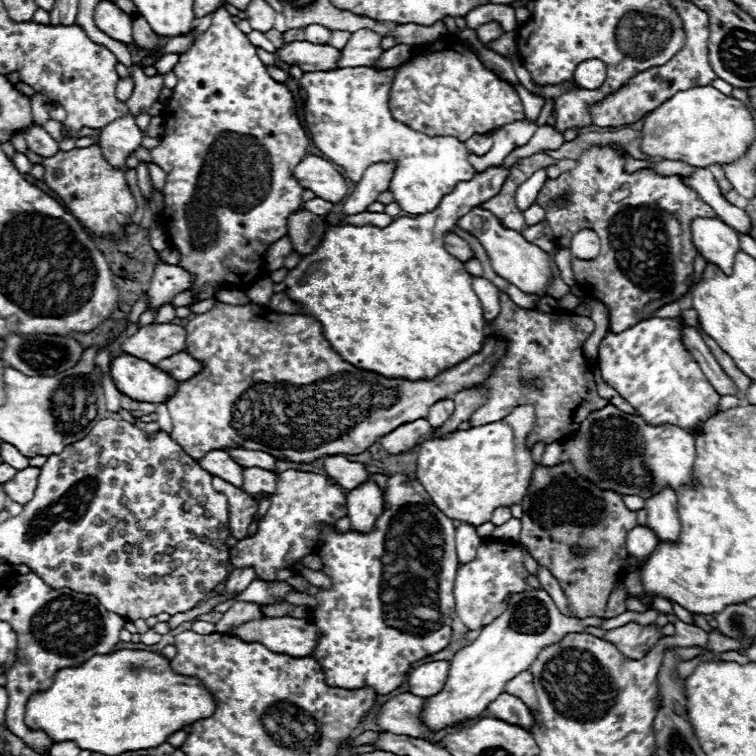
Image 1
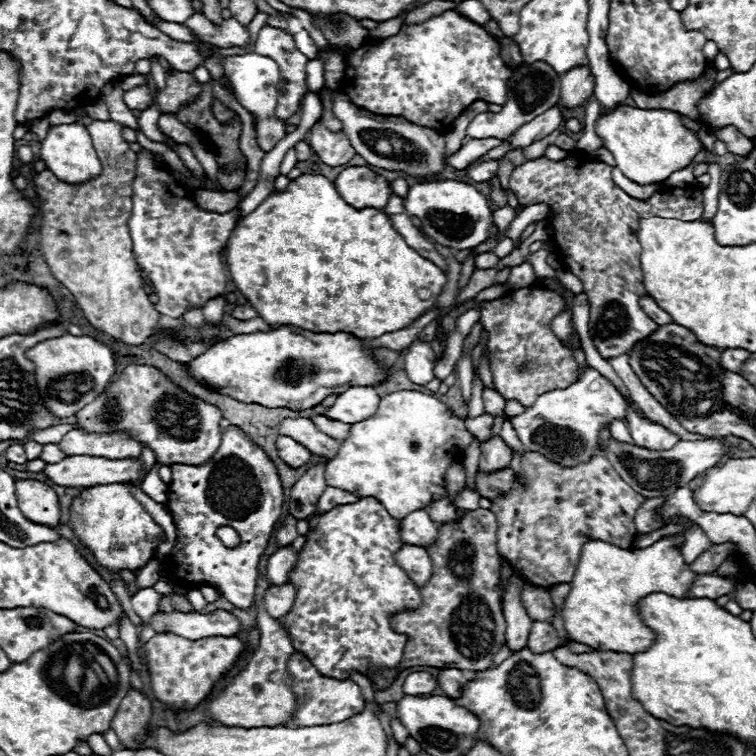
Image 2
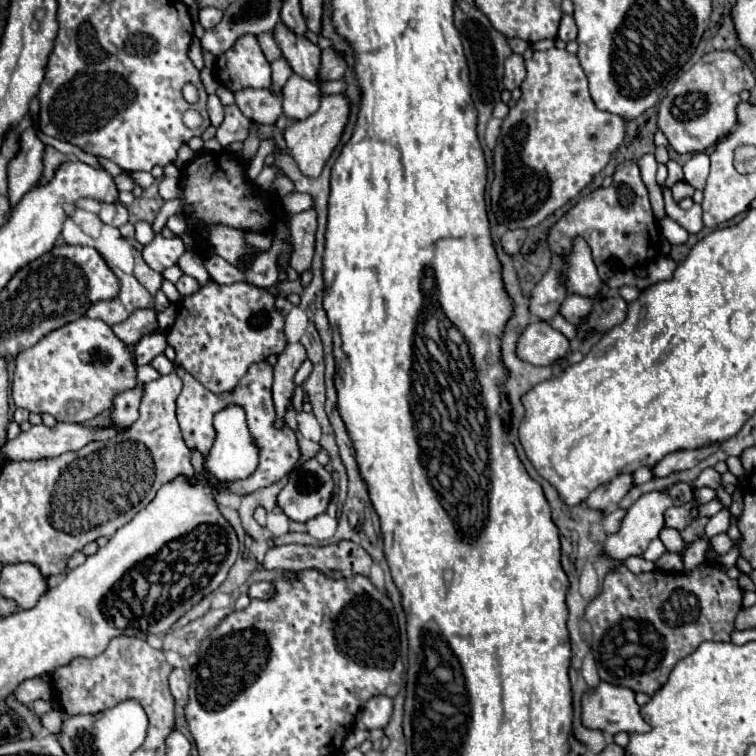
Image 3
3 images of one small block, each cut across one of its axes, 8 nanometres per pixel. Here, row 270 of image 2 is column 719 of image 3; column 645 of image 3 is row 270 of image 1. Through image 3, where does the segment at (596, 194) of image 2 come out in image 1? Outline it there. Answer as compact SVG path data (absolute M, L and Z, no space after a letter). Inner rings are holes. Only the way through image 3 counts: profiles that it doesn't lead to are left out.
M590 148L578 160L578 166L572 172L563 173L556 180L546 180L540 190L536 202L546 210L546 220L554 232L554 242L558 246L570 246L570 240L576 232L590 228L600 238L600 254L592 260L574 260L572 270L578 284L586 288L586 292L600 300L608 308L608 322L612 332L622 332L636 322L644 320L644 312L658 308L660 304L680 300L688 294L692 286L692 264L696 258L694 244L690 242L690 224L700 216L716 216L716 212L688 188L680 176L660 176L652 170L636 170L628 174L624 170L626 158L616 154L612 148ZM618 190L628 190L628 196L620 202L612 200L612 194ZM568 194L568 204L564 208L554 208L550 200L554 196Z

